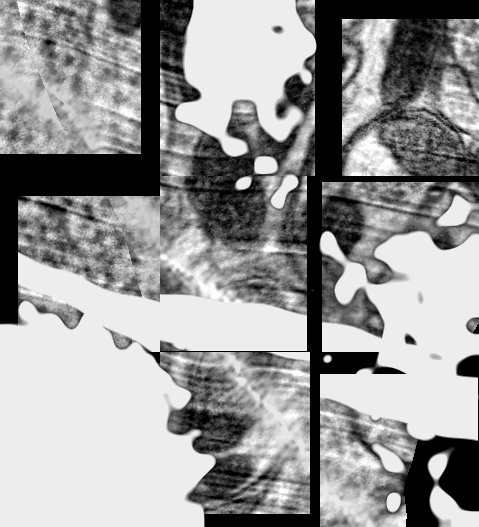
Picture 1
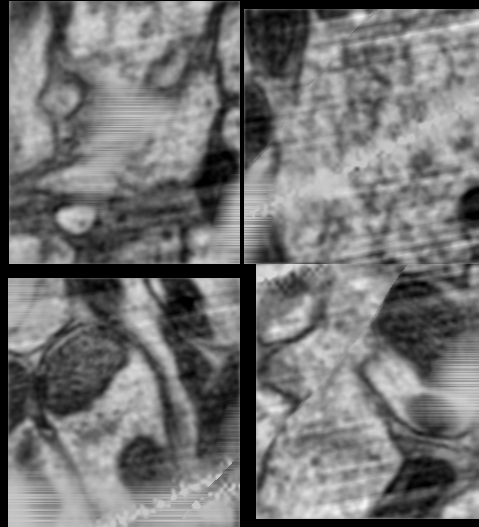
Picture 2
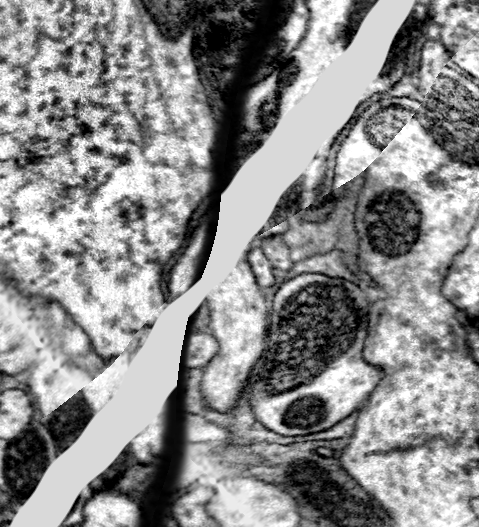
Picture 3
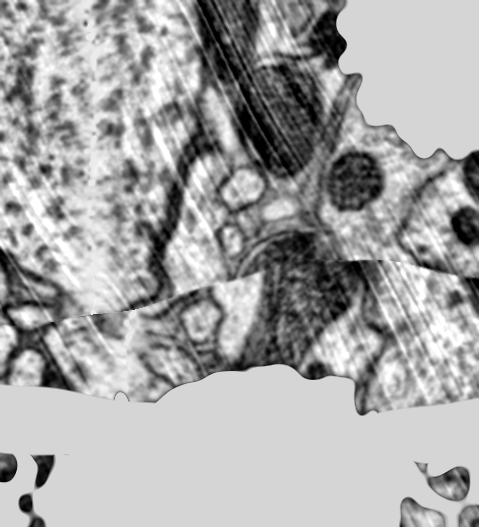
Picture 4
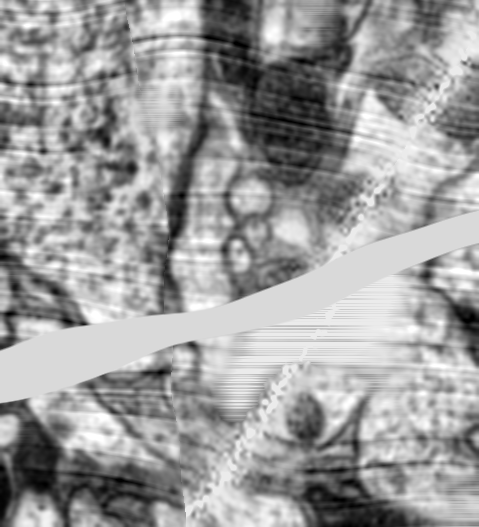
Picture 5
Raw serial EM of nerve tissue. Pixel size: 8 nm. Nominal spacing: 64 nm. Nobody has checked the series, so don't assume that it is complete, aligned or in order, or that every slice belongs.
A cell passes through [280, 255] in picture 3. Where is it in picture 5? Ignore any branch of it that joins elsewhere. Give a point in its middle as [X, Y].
[254, 230]

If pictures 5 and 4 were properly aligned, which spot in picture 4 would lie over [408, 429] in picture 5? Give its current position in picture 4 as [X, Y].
[417, 397]

